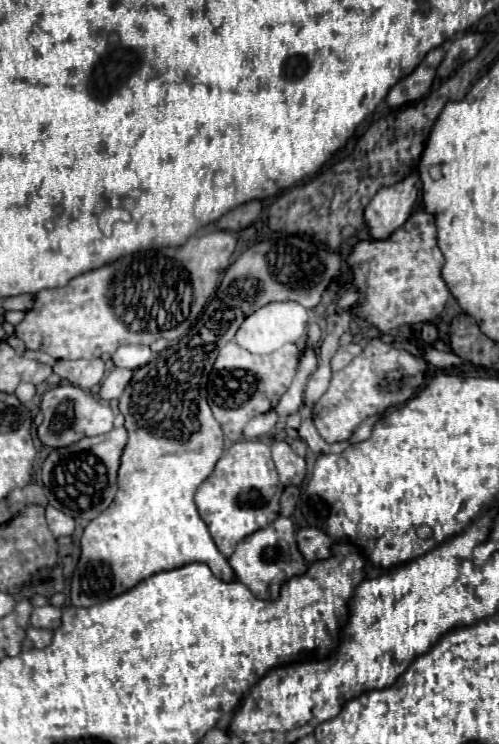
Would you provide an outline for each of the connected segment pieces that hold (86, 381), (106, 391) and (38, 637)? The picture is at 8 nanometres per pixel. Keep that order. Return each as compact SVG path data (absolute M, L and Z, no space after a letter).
M59 359L53 365L53 373L67 379L71 385L77 385L81 389L91 389L93 385L101 383L105 365L101 359L91 359L91 361L87 361L87 359L77 359L77 361Z
M113 369L101 383L101 391L99 391L99 397L105 399L105 401L111 401L111 399L117 399L125 385L129 383L129 379L133 377L133 373L129 369Z
M29 627L27 629L27 641L35 649L47 647L51 643L51 639L53 639L53 633L51 631L41 631L41 629L35 629L35 627Z

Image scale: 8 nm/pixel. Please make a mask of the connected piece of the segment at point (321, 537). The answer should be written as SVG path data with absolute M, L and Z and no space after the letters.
M303 527L297 531L297 545L305 561L317 561L329 557L331 539L317 527Z

